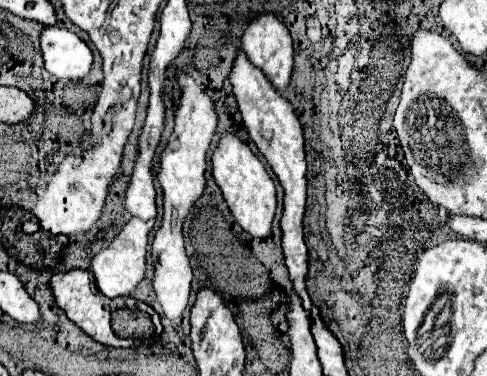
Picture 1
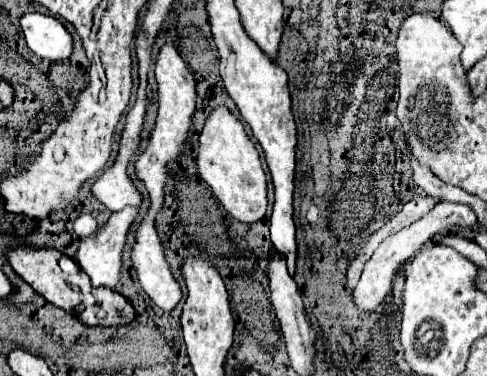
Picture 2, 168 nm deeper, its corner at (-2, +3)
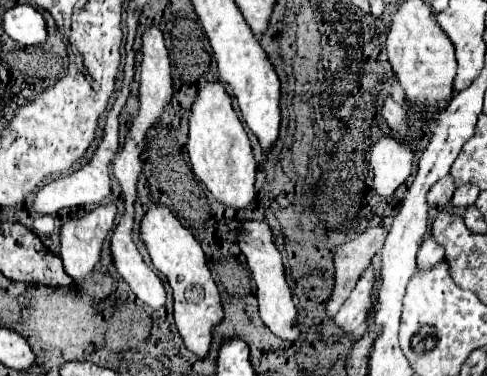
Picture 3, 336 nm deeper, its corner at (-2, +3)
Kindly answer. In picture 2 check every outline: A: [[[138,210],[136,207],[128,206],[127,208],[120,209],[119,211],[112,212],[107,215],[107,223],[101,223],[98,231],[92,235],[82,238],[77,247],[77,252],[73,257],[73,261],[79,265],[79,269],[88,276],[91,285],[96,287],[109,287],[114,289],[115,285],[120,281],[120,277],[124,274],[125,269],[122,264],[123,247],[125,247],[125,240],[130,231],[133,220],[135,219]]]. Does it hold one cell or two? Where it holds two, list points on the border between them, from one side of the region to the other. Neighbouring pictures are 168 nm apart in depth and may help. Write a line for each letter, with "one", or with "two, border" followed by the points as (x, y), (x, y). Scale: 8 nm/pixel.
A: one

